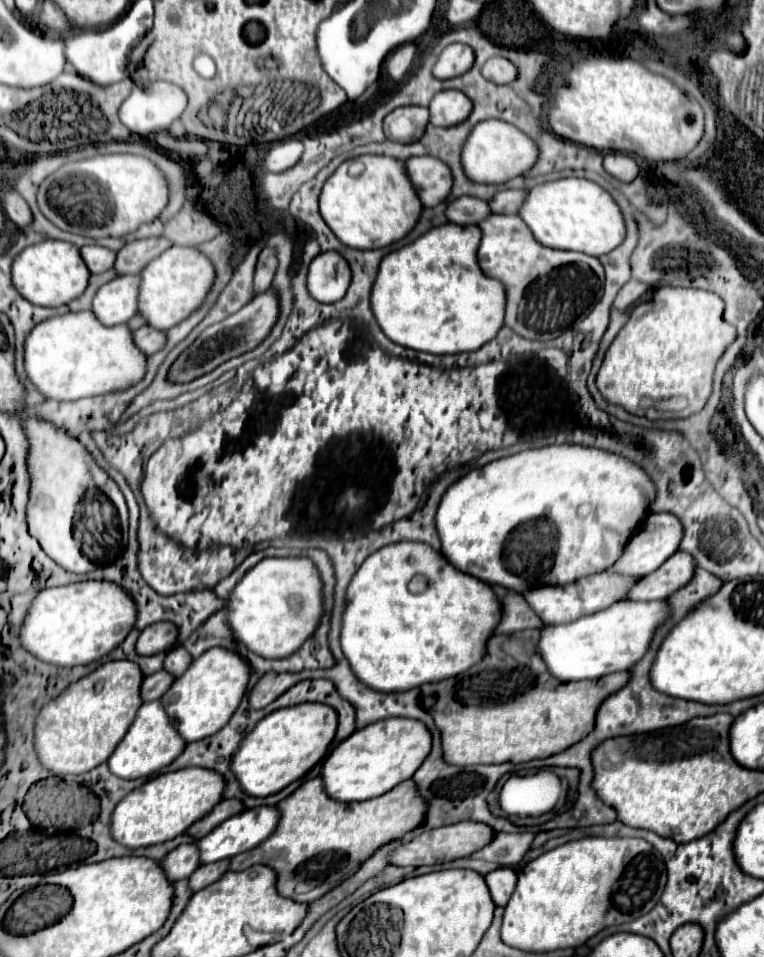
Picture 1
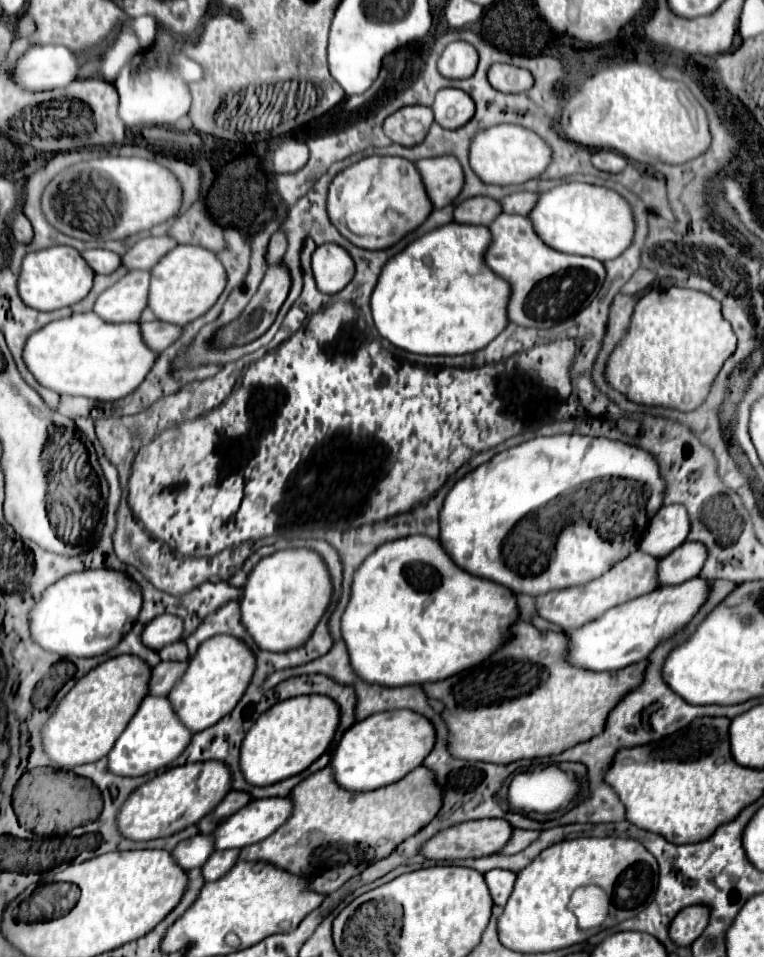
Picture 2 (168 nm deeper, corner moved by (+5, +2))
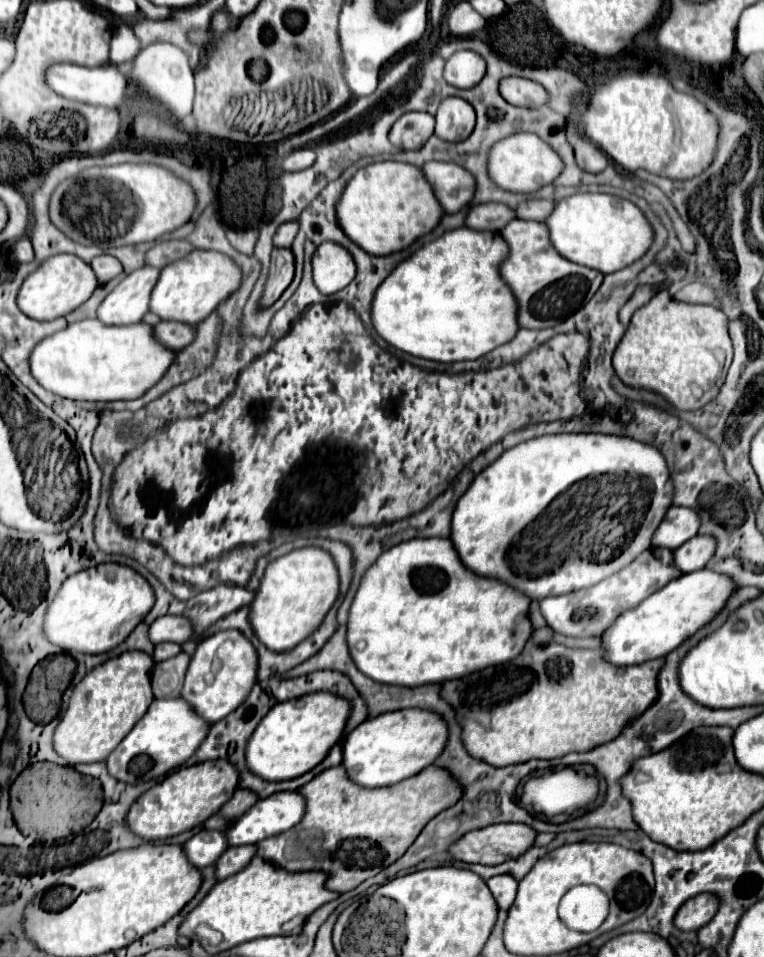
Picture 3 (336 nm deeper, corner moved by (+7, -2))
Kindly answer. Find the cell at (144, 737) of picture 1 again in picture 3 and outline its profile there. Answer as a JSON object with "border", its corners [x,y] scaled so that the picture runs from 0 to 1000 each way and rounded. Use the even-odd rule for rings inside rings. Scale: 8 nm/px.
{"border":[[[220,729],[220,731],[202,731],[191,746],[178,754],[170,767],[152,780],[152,784],[141,790],[141,807],[157,815],[170,819],[170,796],[181,790],[191,790],[196,794],[196,805],[186,809],[186,815],[199,815],[207,811],[217,811],[223,805],[238,800],[257,786],[262,775],[270,771],[275,757],[262,752],[238,729]],[[230,782],[230,784],[228,784]],[[238,782],[238,786],[236,786]],[[230,790],[230,792],[228,792]],[[230,794],[230,796],[228,796]]]}

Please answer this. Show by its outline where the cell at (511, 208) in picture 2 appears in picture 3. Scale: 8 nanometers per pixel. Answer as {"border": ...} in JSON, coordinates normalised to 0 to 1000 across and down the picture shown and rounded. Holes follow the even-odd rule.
{"border":[[[704,207],[688,209],[675,217],[675,228],[712,232],[715,226],[723,222],[723,217],[725,217],[725,209],[704,209]]]}

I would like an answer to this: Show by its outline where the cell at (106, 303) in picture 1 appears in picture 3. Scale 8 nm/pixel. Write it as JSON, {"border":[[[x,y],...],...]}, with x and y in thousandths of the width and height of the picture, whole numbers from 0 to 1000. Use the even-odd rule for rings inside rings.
{"border":[[[186,278],[168,286],[131,318],[128,334],[141,341],[178,339],[194,326],[196,305],[207,293],[209,282]]]}

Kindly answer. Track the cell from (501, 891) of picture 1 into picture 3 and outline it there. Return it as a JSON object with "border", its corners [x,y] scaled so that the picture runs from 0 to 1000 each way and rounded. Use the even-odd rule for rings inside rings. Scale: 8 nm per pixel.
{"border":[[[657,913],[657,915],[644,915],[641,920],[636,920],[649,945],[654,951],[665,951],[673,943],[673,936],[675,936],[675,928],[678,928],[678,922],[665,915],[665,913]]]}

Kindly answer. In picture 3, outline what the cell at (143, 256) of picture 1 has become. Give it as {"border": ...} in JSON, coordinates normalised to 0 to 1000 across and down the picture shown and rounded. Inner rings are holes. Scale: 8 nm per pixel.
{"border":[[[217,251],[207,253],[191,263],[191,276],[199,280],[215,280],[217,276],[241,270],[246,263],[251,263],[254,257],[246,255],[243,251]]]}

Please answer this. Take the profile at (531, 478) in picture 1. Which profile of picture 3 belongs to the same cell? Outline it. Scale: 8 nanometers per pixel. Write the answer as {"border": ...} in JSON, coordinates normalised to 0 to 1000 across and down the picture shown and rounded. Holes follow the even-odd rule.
{"border":[[[793,454],[704,456],[662,470],[649,483],[634,489],[602,518],[592,537],[589,564],[605,589],[620,600],[649,606],[660,604],[660,575],[665,575],[665,566],[670,566],[670,562],[681,558],[681,554],[686,554],[696,541],[715,533],[715,527],[723,525],[723,520],[746,510],[749,504],[757,504],[759,499],[775,499],[775,495],[827,495],[827,499],[838,499],[838,516],[848,514],[848,522],[838,520],[838,525],[843,525],[843,541],[838,541],[838,554],[830,558],[832,562],[827,560],[825,571],[817,571],[817,575],[812,575],[812,579],[806,579],[806,583],[793,589],[743,583],[743,587],[738,587],[728,600],[712,600],[707,608],[691,608],[691,625],[709,627],[715,623],[733,623],[759,614],[772,614],[775,610],[783,610],[785,606],[817,594],[830,581],[851,573],[853,558],[880,527],[882,510],[872,481],[856,466],[827,458]]]}

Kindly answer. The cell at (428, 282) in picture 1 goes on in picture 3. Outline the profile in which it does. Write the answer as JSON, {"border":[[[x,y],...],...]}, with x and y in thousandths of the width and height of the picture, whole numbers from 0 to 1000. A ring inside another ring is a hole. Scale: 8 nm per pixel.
{"border":[[[597,238],[584,242],[579,249],[552,257],[542,268],[537,268],[534,272],[529,272],[524,278],[518,278],[518,282],[513,282],[513,286],[497,297],[497,303],[492,303],[492,311],[487,313],[487,339],[492,343],[492,347],[518,366],[526,366],[531,370],[547,372],[547,374],[558,374],[558,376],[571,376],[571,378],[602,378],[602,376],[623,376],[634,370],[639,370],[641,366],[652,364],[660,357],[668,357],[668,353],[673,353],[675,345],[678,345],[678,336],[675,336],[675,311],[673,307],[665,303],[662,295],[654,290],[654,274],[662,270],[665,265],[665,255],[660,253],[660,249],[654,247],[654,242],[623,242],[618,238]]]}

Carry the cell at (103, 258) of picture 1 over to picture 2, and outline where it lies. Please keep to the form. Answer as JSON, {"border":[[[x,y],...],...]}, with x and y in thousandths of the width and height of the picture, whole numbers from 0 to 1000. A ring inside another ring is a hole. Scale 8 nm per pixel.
{"border":[[[113,261],[107,270],[126,286],[147,286],[160,276],[160,270],[144,261]]]}

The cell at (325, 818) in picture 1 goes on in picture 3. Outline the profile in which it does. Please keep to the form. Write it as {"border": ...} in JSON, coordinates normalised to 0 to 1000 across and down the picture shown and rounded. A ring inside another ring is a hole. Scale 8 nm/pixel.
{"border":[[[448,798],[419,807],[390,828],[401,836],[401,848],[393,861],[338,880],[335,892],[377,911],[421,909],[432,913],[427,928],[442,934],[466,928],[521,899],[552,865],[576,851],[576,846],[594,842],[605,830],[592,811],[573,800],[560,800],[550,809],[516,821],[474,823],[455,815]]]}

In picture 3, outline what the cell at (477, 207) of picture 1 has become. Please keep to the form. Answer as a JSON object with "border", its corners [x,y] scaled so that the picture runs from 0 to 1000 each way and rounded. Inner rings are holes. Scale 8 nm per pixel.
{"border":[[[626,213],[615,215],[610,224],[610,236],[618,240],[641,240],[641,242],[654,242],[668,230],[673,230],[675,224],[670,217],[662,213]]]}

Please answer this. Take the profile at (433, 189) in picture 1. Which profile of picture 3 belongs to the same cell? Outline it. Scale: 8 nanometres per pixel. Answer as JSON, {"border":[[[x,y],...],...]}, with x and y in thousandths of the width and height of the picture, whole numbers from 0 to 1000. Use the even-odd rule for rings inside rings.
{"border":[[[558,169],[552,173],[558,188],[563,190],[576,215],[584,224],[594,224],[613,215],[620,205],[620,186],[613,178],[592,169]]]}

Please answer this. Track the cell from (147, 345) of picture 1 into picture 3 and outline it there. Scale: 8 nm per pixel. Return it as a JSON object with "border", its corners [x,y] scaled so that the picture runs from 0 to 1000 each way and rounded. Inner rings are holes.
{"border":[[[207,336],[202,341],[202,353],[225,368],[238,366],[254,353],[254,341],[238,336]]]}

